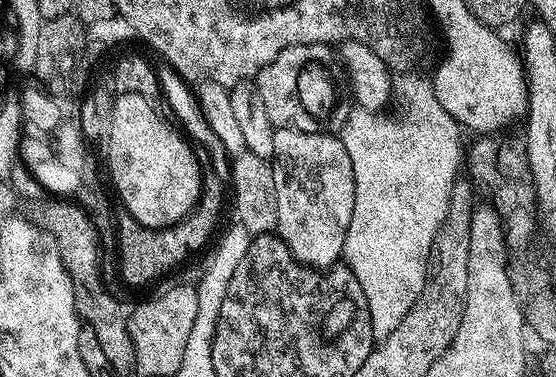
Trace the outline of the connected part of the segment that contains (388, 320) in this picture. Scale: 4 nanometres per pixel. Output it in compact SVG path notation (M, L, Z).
M401 74L394 79L393 94L395 104L401 107L401 113L394 120L388 120L388 115L380 112L369 112L365 108L354 107L350 111L349 117L345 119L345 124L339 130L341 141L347 150L347 158L351 158L351 170L355 174L355 210L351 214L351 226L347 230L343 260L355 274L359 286L363 288L363 294L367 298L367 310L371 314L373 334L377 338L389 336L391 330L395 330L395 326L399 326L399 322L403 322L403 318L407 318L407 310L411 310L411 306L415 306L415 302L425 285L425 275L429 265L431 246L435 242L435 234L439 234L439 230L443 226L443 218L447 214L447 206L451 202L453 185L459 179L457 171L460 168L462 171L463 168L463 144L461 148L463 129L461 125L457 123L454 116L447 114L447 110L443 110L443 106L439 106L439 98L435 98L432 83L428 79L420 80L419 77L413 75L417 74Z

